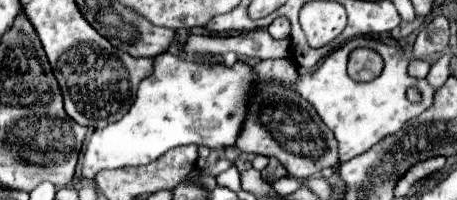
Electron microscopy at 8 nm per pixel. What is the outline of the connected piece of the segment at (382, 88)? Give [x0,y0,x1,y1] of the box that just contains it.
[295,38,435,162]

